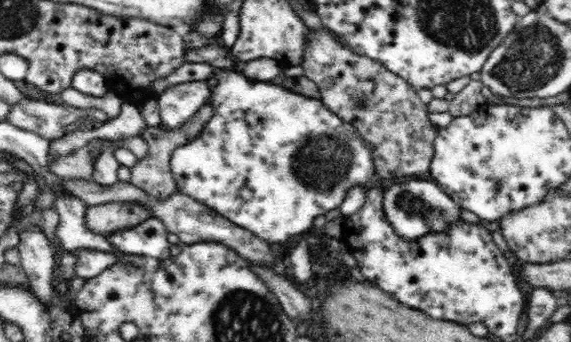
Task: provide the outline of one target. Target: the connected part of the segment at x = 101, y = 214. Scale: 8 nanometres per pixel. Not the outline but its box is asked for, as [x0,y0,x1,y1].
[84,201,153,237]

